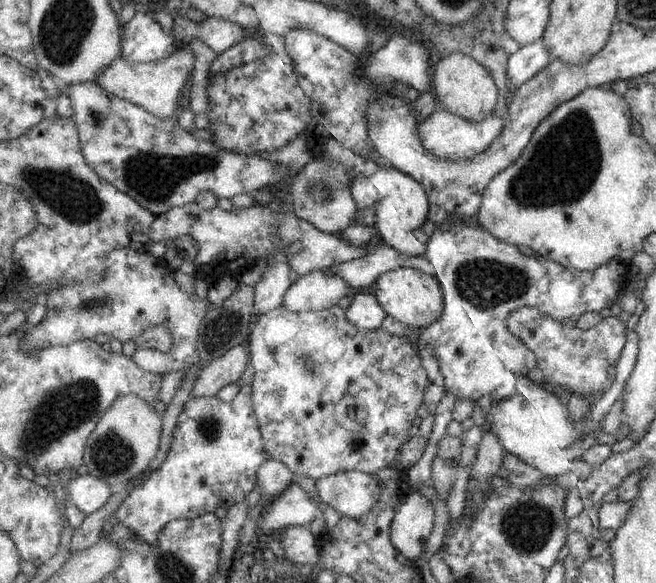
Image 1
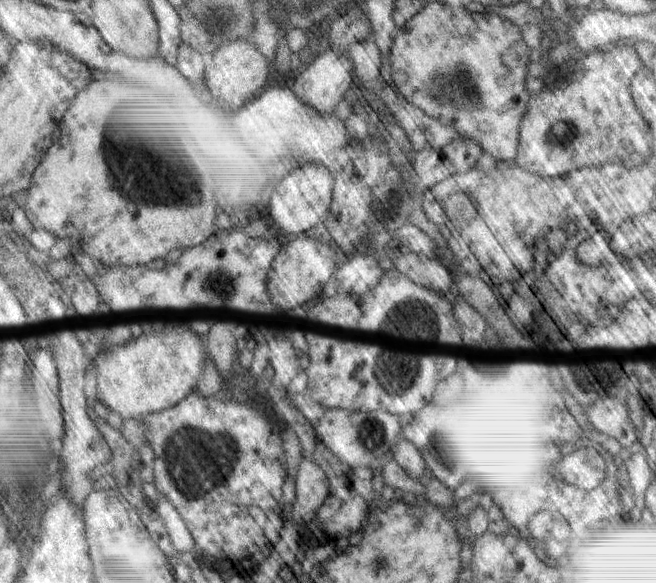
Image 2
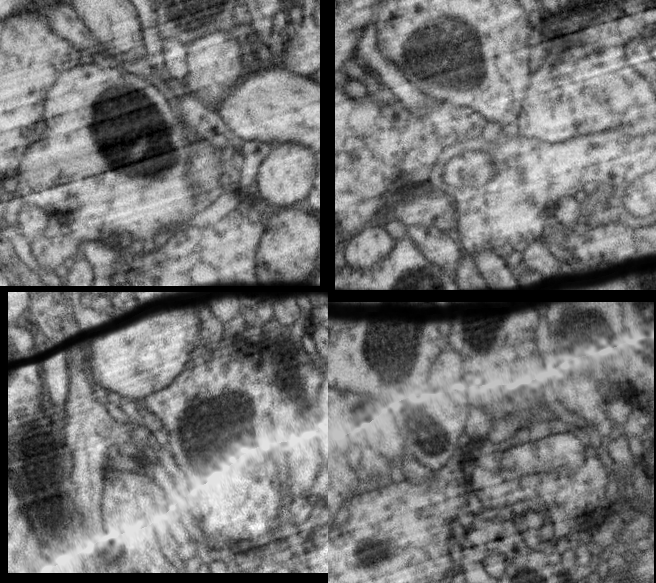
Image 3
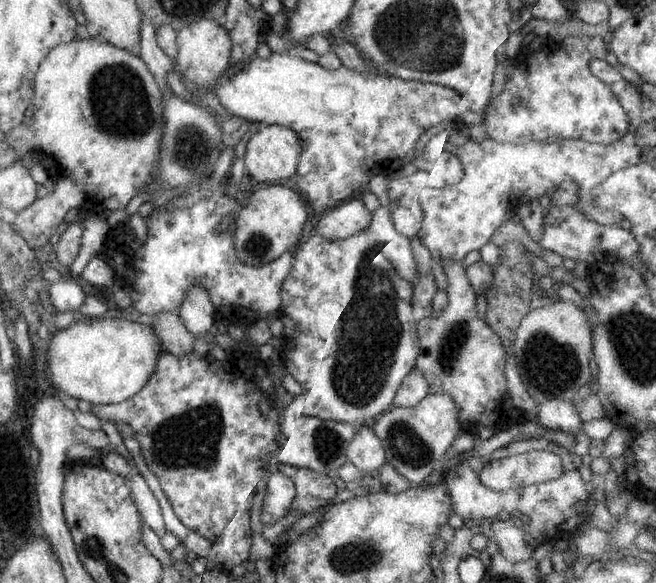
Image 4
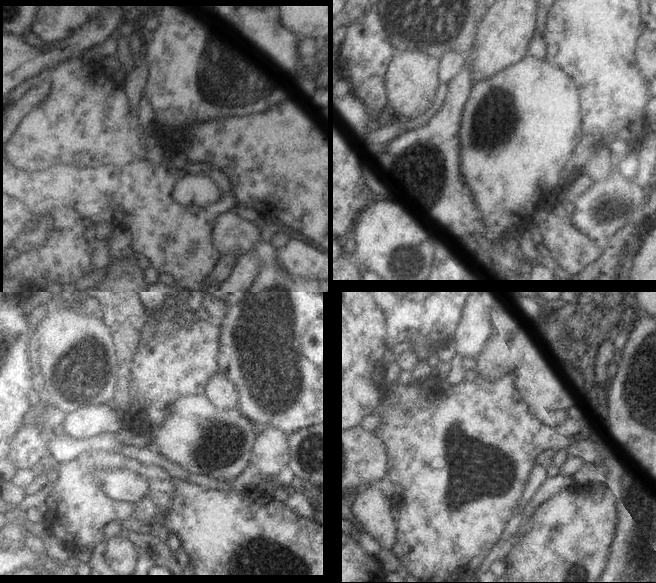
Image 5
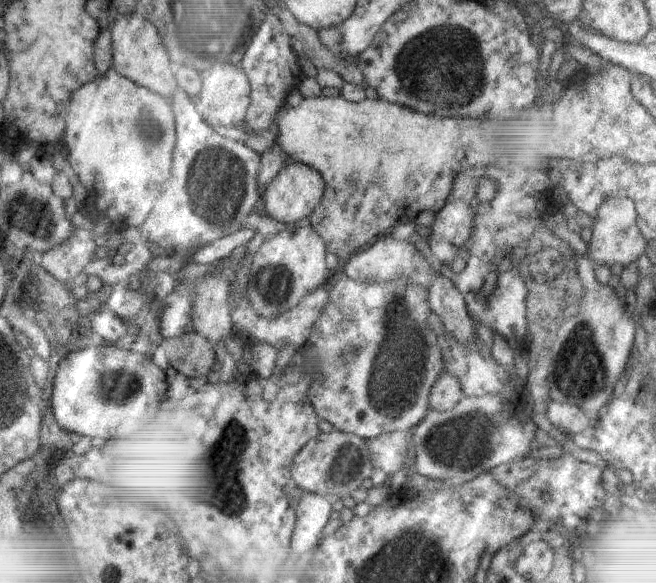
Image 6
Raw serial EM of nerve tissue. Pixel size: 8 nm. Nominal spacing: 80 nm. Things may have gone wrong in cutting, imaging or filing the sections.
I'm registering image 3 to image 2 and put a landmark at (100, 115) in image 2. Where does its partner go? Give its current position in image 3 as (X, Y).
(83, 98)

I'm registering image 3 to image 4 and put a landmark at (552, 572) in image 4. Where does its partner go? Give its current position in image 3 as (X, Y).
(574, 562)

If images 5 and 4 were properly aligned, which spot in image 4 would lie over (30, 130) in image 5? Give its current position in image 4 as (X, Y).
(607, 107)

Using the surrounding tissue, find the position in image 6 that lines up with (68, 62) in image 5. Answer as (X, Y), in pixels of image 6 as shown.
(613, 62)

